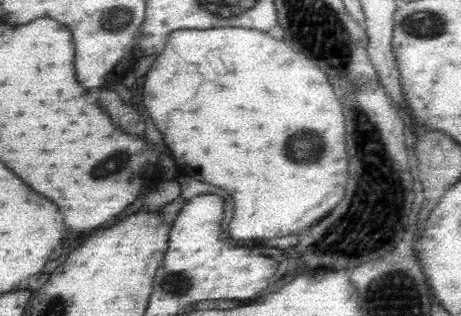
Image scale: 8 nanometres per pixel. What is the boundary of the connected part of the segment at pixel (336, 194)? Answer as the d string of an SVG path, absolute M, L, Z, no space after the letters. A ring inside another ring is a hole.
M248 28L172 32L164 54L146 74L144 106L152 122L164 134L180 168L200 182L222 188L234 198L236 206L230 222L230 236L236 240L280 238L288 234L297 236L330 212L344 196L348 158L342 104L334 96L326 74L282 40L274 40L264 32ZM318 140L320 150L314 160L310 160L312 156L308 154L314 152Z

